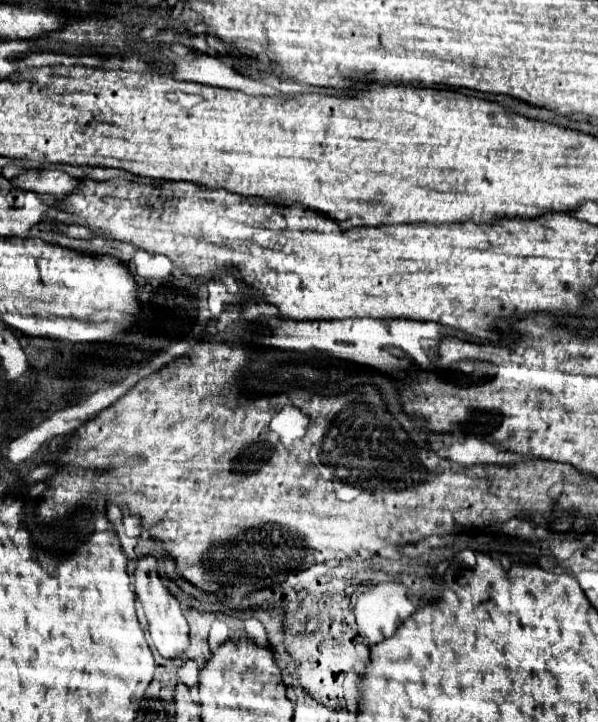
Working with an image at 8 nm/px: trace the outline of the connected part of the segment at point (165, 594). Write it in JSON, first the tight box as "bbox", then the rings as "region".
{"bbox":[134,557,188,659],"region":[[[142,557],[136,565],[134,571],[134,581],[136,581],[136,597],[144,607],[144,613],[150,623],[150,637],[154,641],[154,647],[164,659],[178,659],[182,653],[188,649],[188,623],[182,615],[180,603],[170,591],[164,587],[162,579],[156,573],[156,559],[154,557]]]}

